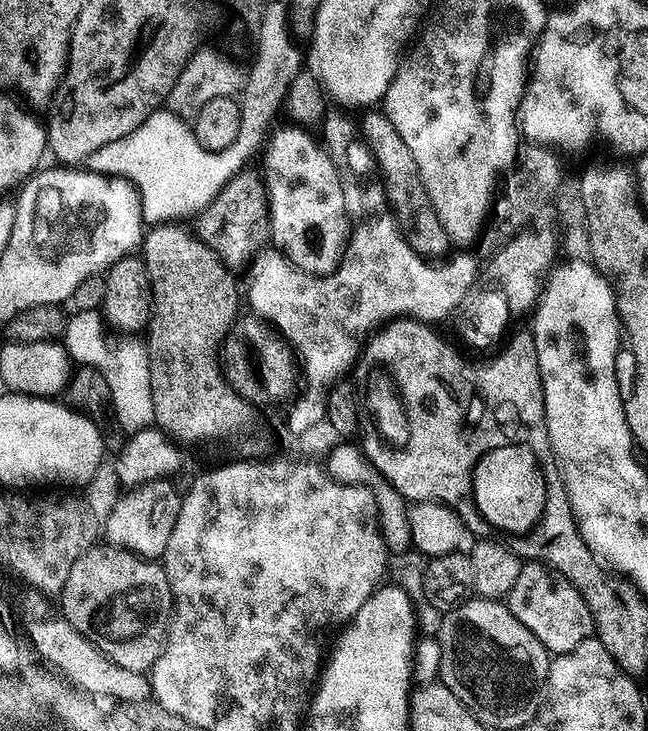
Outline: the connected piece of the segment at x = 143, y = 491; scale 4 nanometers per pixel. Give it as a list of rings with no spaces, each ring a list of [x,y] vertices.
[[[168,478],[152,480],[148,484],[139,484],[137,488],[125,491],[103,521],[102,532],[105,537],[108,535],[107,543],[113,548],[125,548],[135,556],[163,557],[182,499],[181,489],[176,489],[172,482]]]

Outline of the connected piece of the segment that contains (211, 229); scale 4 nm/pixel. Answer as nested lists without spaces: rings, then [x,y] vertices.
[[[251,170],[239,173],[227,187],[219,193],[208,209],[199,213],[198,235],[220,255],[223,264],[233,270],[243,269],[257,252],[269,243],[268,207],[262,180]]]

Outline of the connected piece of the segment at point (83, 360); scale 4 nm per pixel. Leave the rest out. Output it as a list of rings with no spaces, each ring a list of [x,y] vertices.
[[[80,310],[72,314],[62,337],[68,357],[75,365],[96,369],[106,380],[109,407],[126,434],[138,432],[153,422],[153,391],[150,390],[149,354],[145,341],[130,332],[104,332],[106,322],[99,310]]]

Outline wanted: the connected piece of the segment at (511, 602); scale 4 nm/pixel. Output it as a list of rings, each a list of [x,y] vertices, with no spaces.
[[[528,562],[521,567],[518,579],[515,580],[510,594],[506,597],[506,603],[514,614],[514,618],[518,618],[518,622],[522,622],[522,626],[526,626],[526,630],[530,630],[530,634],[534,634],[534,638],[538,638],[538,642],[542,642],[542,646],[546,646],[549,653],[569,652],[574,650],[574,646],[578,646],[578,642],[593,639],[592,615],[582,598],[582,594],[564,576],[560,576],[539,562]]]

